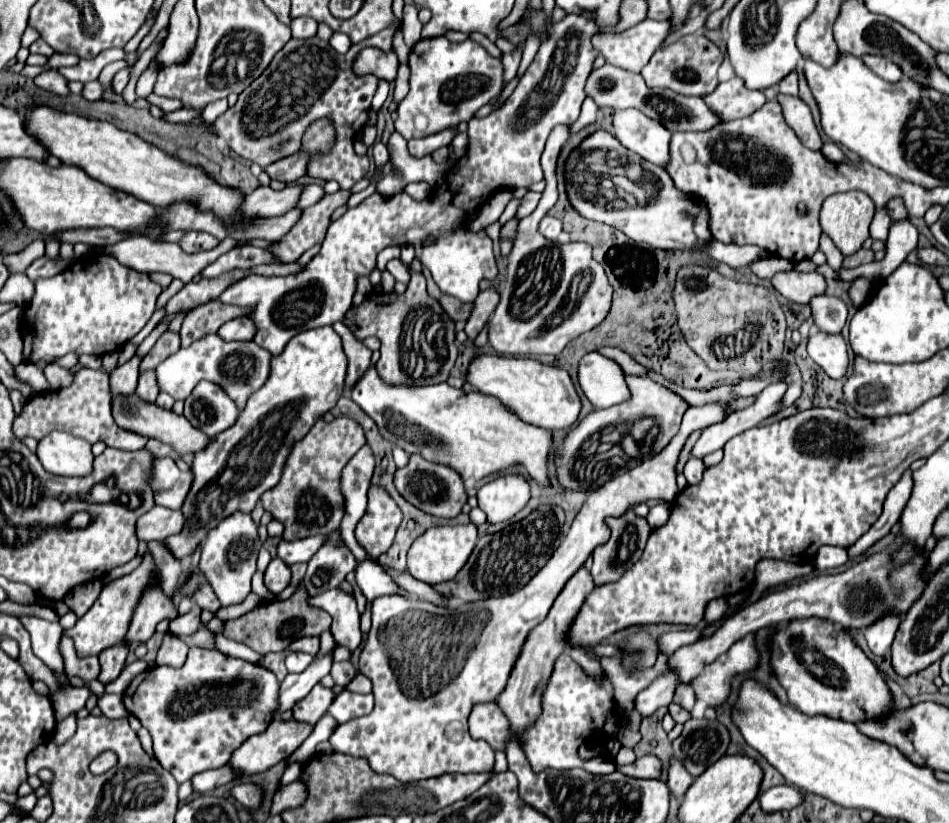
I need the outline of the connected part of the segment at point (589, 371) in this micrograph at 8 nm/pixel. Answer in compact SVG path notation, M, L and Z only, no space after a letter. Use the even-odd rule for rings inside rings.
M592 351L578 363L578 383L594 409L606 409L628 399L624 371L610 359Z

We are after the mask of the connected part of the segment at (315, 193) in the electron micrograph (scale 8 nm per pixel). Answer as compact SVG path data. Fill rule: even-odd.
M304 183L304 191L302 191L296 207L298 207L298 209L310 207L310 205L318 203L318 201L322 199L322 195L324 195L324 189L322 189L320 185L316 185L316 183Z

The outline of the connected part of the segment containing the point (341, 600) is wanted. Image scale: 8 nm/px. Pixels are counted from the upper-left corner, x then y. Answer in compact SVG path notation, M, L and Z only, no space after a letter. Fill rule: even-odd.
M336 587L322 595L310 596L308 603L332 615L332 635L338 645L346 645L352 651L360 645L360 613L352 593Z

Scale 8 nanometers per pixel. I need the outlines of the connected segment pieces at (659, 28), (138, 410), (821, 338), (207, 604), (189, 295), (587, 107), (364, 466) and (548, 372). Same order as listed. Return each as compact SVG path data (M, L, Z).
M646 19L644 23L638 23L636 27L624 33L596 35L594 47L604 55L606 63L640 73L640 69L648 63L652 53L664 43L670 31L670 21Z
M136 393L112 395L112 417L118 427L122 427L126 431L134 431L138 435L144 435L148 439L158 439L162 443L168 443L180 455L182 453L196 453L196 451L200 451L200 447L204 447L204 443L208 443L208 437L200 435L200 431L196 431L196 427L192 427L188 423L188 419L184 419L182 415L176 415L174 411L158 407L156 403L148 403L148 401L140 399Z
M812 331L808 337L808 355L830 375L840 379L848 367L848 349L840 333L830 335L824 331Z
M204 583L202 587L198 587L198 589L192 593L192 599L196 601L198 607L208 609L208 611L212 611L212 613L216 613L216 611L220 609L220 603L218 603L218 599L216 599L216 595L214 595L214 591L212 591L212 587L210 587L208 583Z
M258 265L252 269L232 269L226 271L214 279L200 279L198 283L190 281L188 285L184 285L166 305L166 313L170 311L190 311L194 307L200 307L212 299L218 299L230 285L238 283L240 279L248 277L248 275L264 275L270 277L272 265Z
M586 97L581 106L581 112L578 119L570 126L570 134L576 133L594 123L596 121L598 110L599 108L594 100L590 97Z
M364 445L346 463L346 467L342 471L342 493L344 493L344 499L346 499L346 511L344 511L344 519L340 523L340 537L358 561L372 559L358 545L358 541L354 537L354 527L366 511L366 501L368 501L366 493L368 493L368 487L370 487L372 473L374 473L374 453L368 445Z
M478 355L470 361L466 371L466 381L474 385L480 393L496 397L508 411L518 415L524 423L542 429L566 429L580 413L580 397L574 389L570 375L546 363L526 357L498 357L498 355Z

